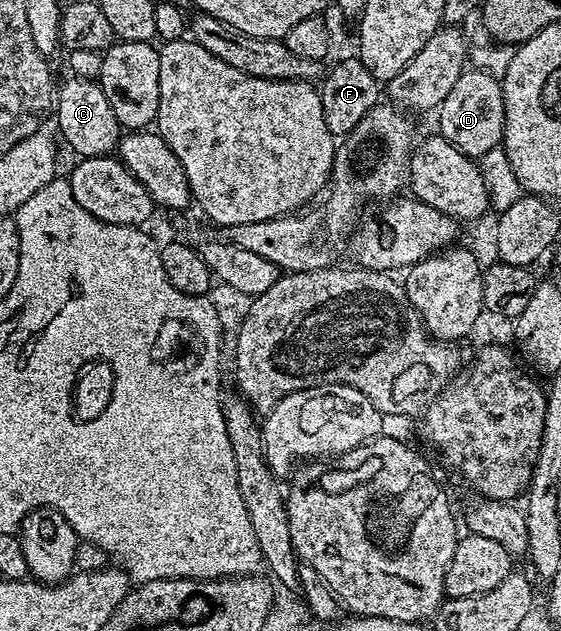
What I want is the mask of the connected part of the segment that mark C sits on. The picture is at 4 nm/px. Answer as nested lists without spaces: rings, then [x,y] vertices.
[[[69,78],[57,85],[56,116],[58,112],[58,132],[62,135],[61,143],[75,152],[75,157],[108,156],[117,149],[118,141],[124,135],[124,129],[118,123],[116,114],[112,114],[112,106],[108,106],[108,98],[104,90],[93,79]]]

